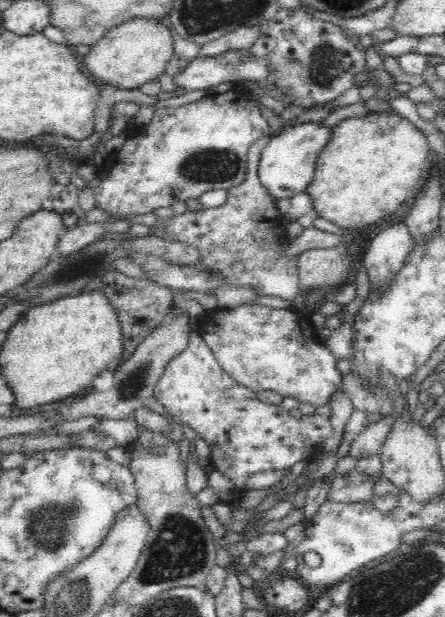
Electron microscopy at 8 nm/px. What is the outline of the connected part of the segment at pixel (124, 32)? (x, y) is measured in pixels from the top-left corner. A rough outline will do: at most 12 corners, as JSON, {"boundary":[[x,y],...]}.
{"boundary":[[134,17],[90,48],[91,78],[139,89],[174,57],[163,20]]}

